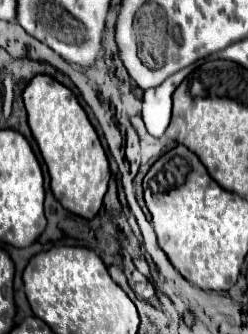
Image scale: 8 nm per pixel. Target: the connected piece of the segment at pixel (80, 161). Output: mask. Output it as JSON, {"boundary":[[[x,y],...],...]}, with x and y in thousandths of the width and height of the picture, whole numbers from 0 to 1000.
{"boundary":[[[157,222],[101,263],[93,305],[117,341],[133,413],[149,419],[165,467],[190,491],[222,593],[286,641],[351,659],[383,653],[415,611],[415,587],[448,539],[448,509],[399,407],[367,377],[343,329],[327,323],[310,287],[206,228]]]}

